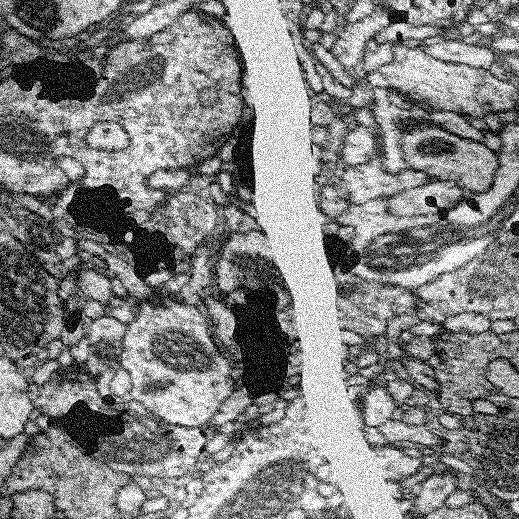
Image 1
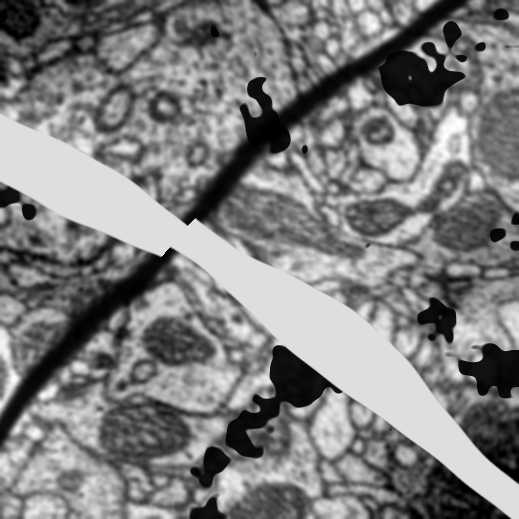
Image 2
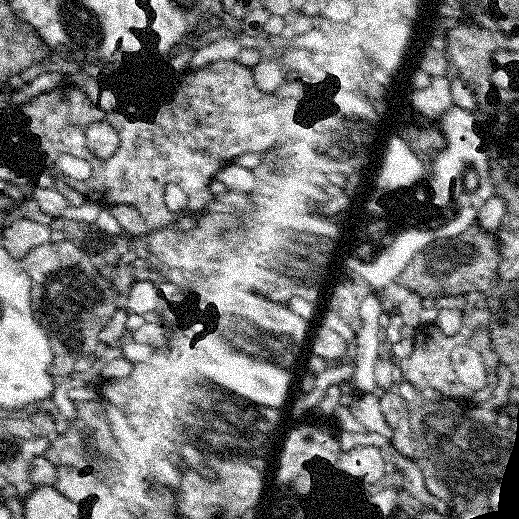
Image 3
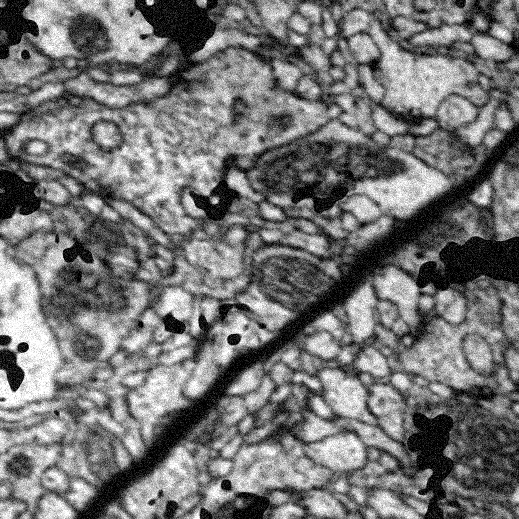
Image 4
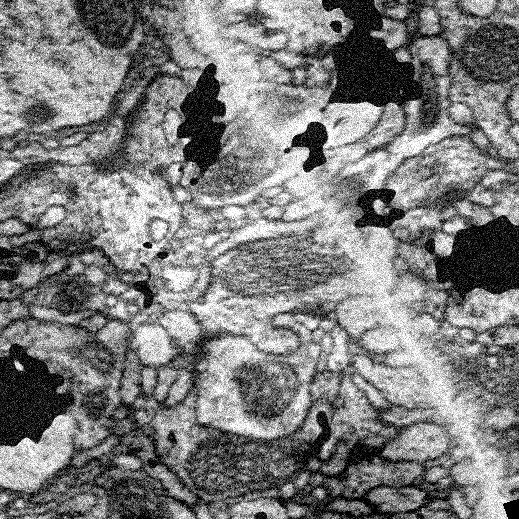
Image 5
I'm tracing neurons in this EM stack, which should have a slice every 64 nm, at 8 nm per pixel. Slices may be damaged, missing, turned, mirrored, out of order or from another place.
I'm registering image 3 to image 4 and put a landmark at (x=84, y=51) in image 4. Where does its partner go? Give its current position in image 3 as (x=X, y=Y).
(x=78, y=44)

